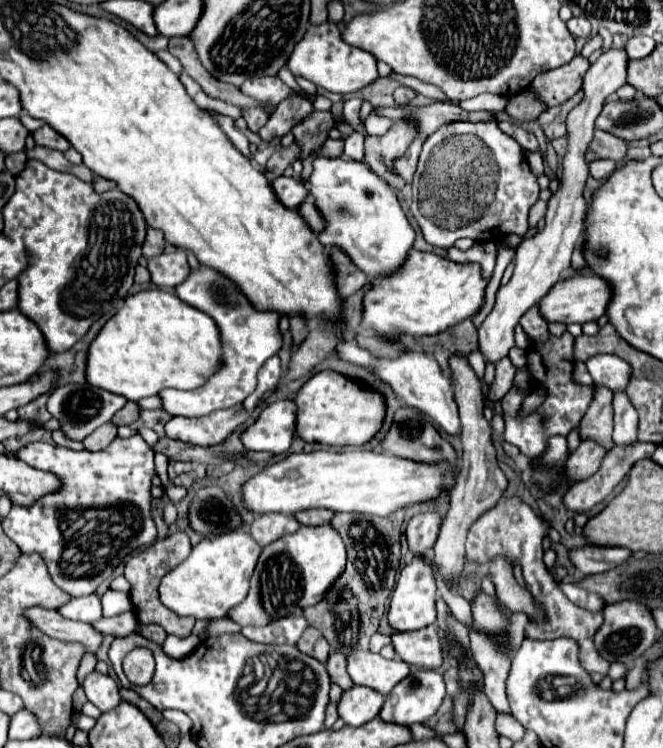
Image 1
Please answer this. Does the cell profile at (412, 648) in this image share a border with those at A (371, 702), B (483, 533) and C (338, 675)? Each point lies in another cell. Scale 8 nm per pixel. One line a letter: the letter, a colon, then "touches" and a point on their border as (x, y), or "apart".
A: apart
B: apart
C: apart

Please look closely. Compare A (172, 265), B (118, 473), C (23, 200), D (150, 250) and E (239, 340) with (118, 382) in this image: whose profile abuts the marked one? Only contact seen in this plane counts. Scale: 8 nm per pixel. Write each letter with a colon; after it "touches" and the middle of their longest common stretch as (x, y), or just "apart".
A: touches (163, 287)
B: apart
C: touches (121, 304)
D: apart
E: touches (219, 338)

